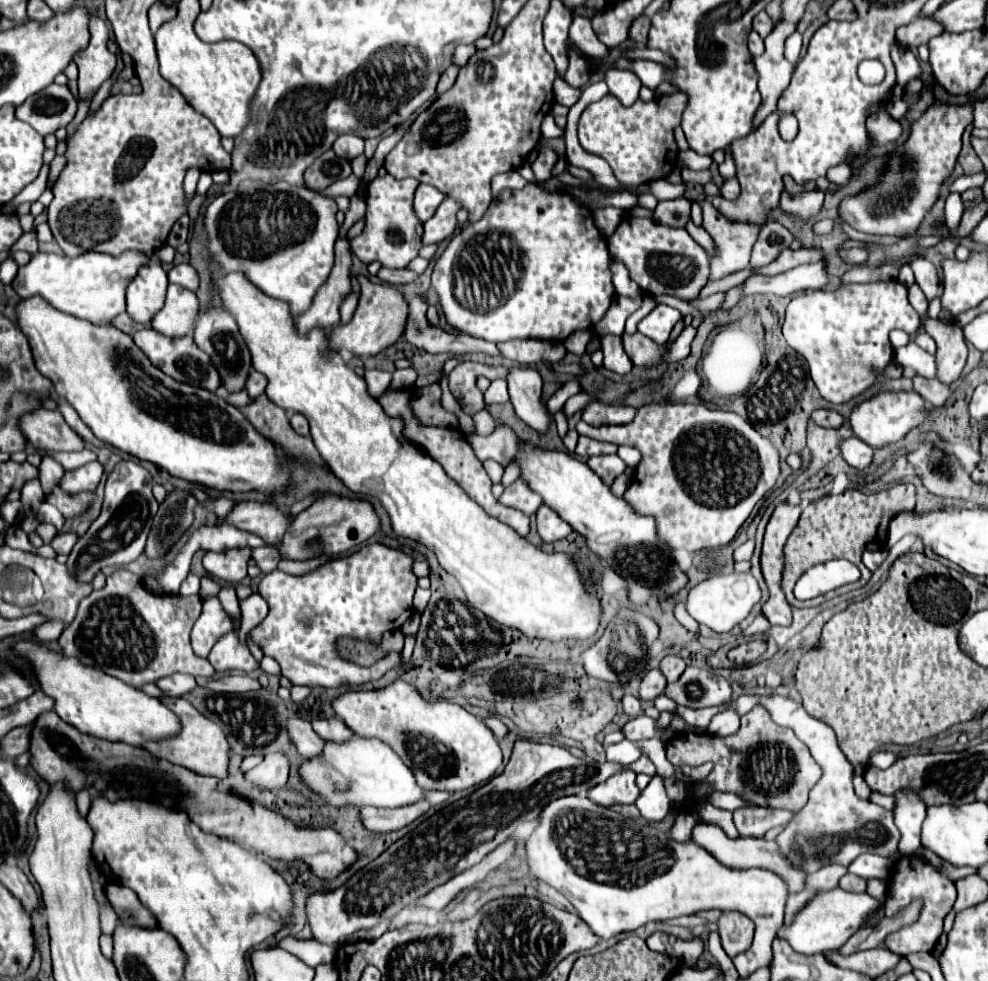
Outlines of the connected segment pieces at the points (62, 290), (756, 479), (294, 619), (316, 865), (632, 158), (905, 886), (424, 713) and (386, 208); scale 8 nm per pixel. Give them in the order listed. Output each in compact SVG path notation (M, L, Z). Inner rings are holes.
M89 251L73 259L55 253L35 253L27 265L19 267L19 273L11 285L21 299L41 295L63 313L71 313L93 325L109 325L113 317L125 311L125 287L137 273L137 267L147 261L147 255L135 255L135 251L127 251L127 255L119 257Z
M651 403L641 407L635 419L627 425L601 425L591 427L583 421L577 423L579 435L607 441L615 445L637 447L643 455L635 481L625 491L623 499L643 515L651 515L659 523L659 533L671 543L673 549L701 551L729 545L739 527L747 521L753 507L769 491L773 491L781 463L779 453L769 439L761 437L743 417L723 409L709 409L705 403Z
M373 543L353 555L323 563L305 575L289 575L275 569L259 583L259 593L269 603L269 615L251 631L251 637L265 655L281 665L281 673L293 685L341 687L381 679L399 663L397 653L379 659L371 667L359 667L339 659L335 639L349 635L379 643L383 633L399 629L413 613L417 577L411 573L411 565L413 559L409 555Z
M55 711L39 715L31 737L31 765L49 785L63 783L71 793L87 789L91 799L103 797L111 803L119 799L141 799L159 803L173 811L183 811L205 833L231 839L241 847L255 851L261 859L301 859L309 865L315 877L327 881L337 879L359 859L359 853L331 827L313 829L297 825L293 819L275 813L259 801L249 801L229 789L223 789L223 781L217 777L203 777L187 767L157 759L143 747L111 743L79 733Z
M683 91L649 103L639 99L631 107L623 107L619 99L605 95L601 101L591 103L583 111L579 119L579 143L585 151L603 157L611 165L615 177L625 185L641 185L663 179L675 169L679 149L673 137L673 129L681 123L681 115L687 103L689 97Z
M903 855L895 863L893 875L887 883L887 917L895 917L899 911L907 909L911 905L911 901L915 901L915 899L921 901L921 911L919 911L919 919L915 923L905 925L895 933L889 933L883 941L883 947L887 951L899 953L903 957L909 953L933 951L941 937L941 931L943 931L943 919L953 909L955 897L957 897L955 885L947 875L943 875L939 869L935 869L931 863L927 863L919 855Z
M397 679L385 689L345 693L333 701L341 717L359 737L377 737L389 743L411 767L421 787L463 791L489 783L503 765L501 747L493 731L461 705L451 701L425 701L415 687Z
M393 175L375 177L367 185L367 215L365 229L359 237L351 241L351 249L363 263L381 261L383 267L389 269L405 269L423 249L423 223L419 221L413 209L413 197L419 181L413 177L395 179Z

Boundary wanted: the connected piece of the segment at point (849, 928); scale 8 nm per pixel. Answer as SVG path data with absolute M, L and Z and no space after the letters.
M839 887L819 893L807 901L807 905L793 917L791 925L781 925L777 931L779 939L785 939L797 953L815 955L835 947L841 947L849 935L859 931L863 923L877 911L879 903L867 893L839 891Z

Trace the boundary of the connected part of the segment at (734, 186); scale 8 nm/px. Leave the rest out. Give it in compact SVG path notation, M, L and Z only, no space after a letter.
M729 179L723 183L721 187L721 195L727 199L727 201L737 201L739 199L739 193L741 193L741 187L737 183L737 179Z

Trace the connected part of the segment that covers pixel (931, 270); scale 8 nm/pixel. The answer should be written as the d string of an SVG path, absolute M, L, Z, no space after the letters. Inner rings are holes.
M915 259L915 261L911 261L911 269L915 273L915 283L927 287L927 289L921 289L925 293L927 301L933 301L943 295L943 289L941 289L943 283L941 283L933 263L929 263L927 259Z

